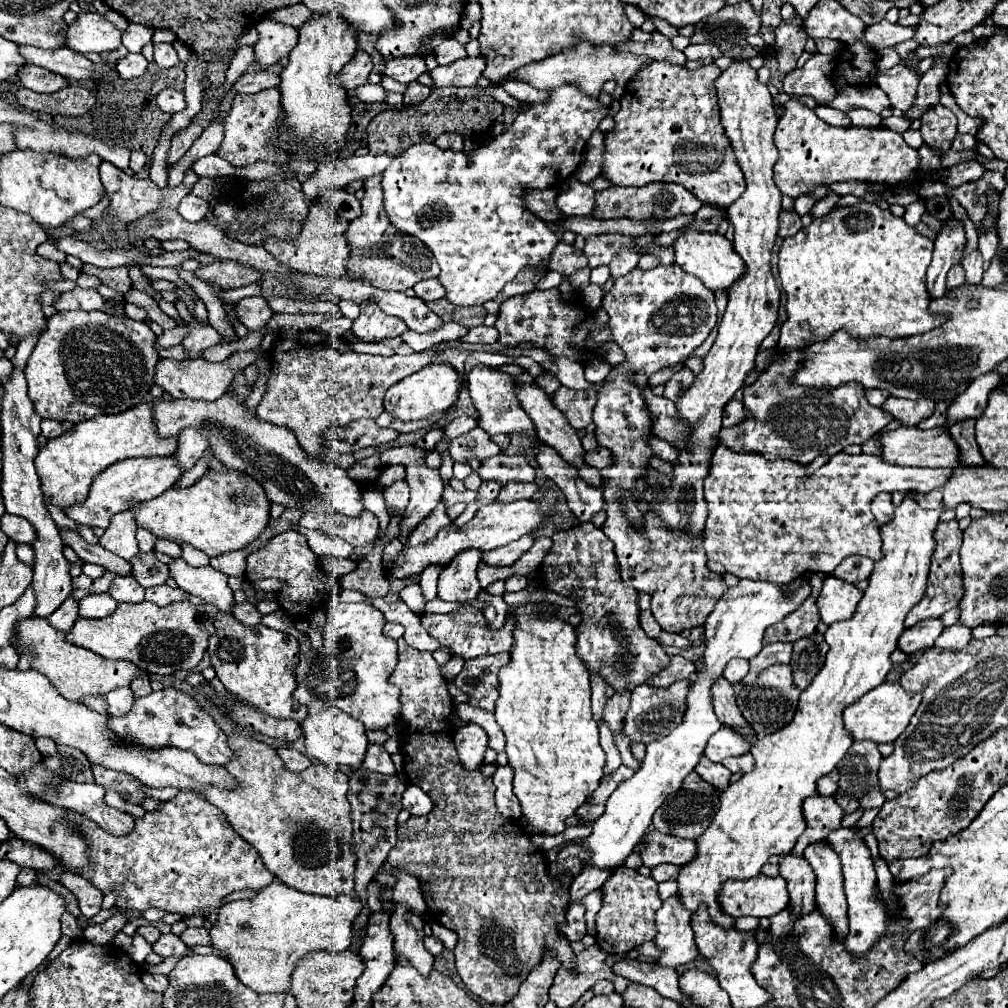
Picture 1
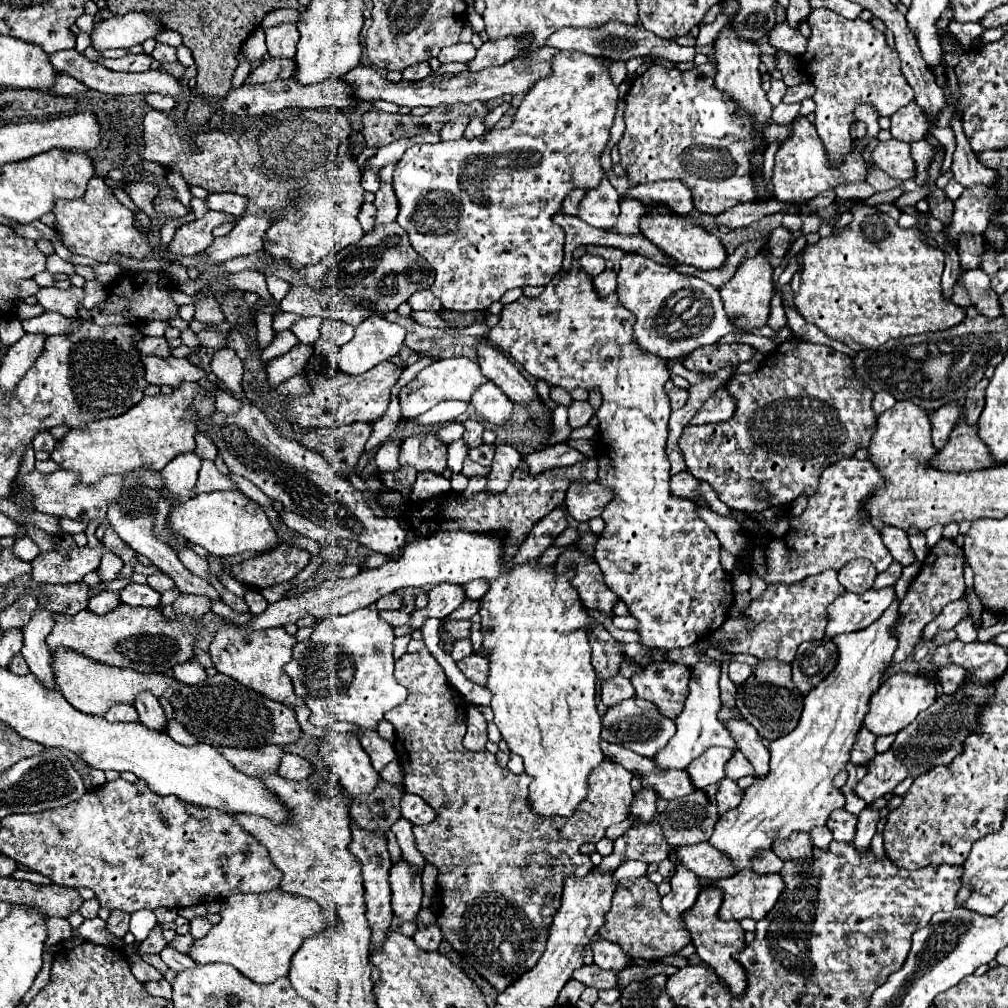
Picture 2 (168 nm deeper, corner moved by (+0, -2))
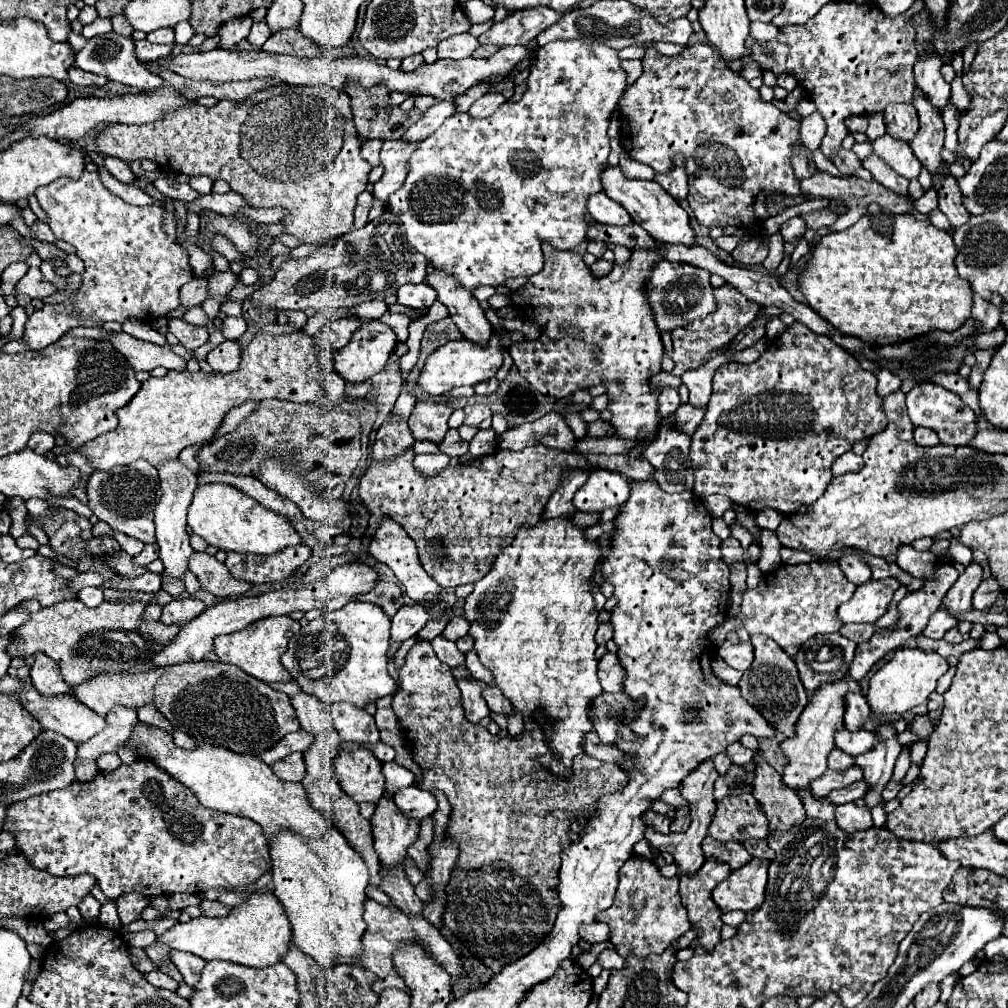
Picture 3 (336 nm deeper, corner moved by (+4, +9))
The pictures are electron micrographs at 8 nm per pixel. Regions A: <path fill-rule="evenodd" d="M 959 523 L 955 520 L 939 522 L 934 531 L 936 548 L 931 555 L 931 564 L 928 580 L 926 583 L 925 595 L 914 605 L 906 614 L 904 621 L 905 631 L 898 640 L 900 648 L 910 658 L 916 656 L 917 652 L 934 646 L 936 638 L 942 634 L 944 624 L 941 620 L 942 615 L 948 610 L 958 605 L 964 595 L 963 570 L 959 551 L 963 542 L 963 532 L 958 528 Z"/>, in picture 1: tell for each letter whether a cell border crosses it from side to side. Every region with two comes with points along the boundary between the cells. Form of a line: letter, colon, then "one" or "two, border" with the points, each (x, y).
A: two, border (940, 618), (924, 618), (905, 629)

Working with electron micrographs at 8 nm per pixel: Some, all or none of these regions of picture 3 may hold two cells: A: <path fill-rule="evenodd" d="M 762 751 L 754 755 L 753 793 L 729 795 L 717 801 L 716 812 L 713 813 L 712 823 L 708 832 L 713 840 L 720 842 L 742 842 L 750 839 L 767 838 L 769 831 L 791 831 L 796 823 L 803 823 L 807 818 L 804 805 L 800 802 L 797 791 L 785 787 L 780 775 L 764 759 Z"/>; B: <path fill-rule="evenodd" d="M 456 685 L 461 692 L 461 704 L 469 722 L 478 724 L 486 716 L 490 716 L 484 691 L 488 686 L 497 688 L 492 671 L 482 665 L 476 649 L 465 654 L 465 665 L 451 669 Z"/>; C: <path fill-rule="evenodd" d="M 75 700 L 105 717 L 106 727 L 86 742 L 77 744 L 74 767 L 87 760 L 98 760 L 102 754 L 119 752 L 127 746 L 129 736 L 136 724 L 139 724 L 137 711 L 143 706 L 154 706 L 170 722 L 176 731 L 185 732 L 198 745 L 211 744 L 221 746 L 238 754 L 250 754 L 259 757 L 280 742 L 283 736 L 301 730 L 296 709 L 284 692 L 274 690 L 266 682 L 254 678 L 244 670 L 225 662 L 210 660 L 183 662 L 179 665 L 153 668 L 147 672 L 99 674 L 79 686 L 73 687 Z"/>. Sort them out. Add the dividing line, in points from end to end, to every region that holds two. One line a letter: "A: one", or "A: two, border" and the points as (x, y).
A: two, border (753, 793), (767, 819), (769, 830)
B: two, border (465, 664), (466, 668), (477, 679), (481, 679), (487, 684)
C: two, border (136, 711), (131, 707), (116, 705), (104, 716)

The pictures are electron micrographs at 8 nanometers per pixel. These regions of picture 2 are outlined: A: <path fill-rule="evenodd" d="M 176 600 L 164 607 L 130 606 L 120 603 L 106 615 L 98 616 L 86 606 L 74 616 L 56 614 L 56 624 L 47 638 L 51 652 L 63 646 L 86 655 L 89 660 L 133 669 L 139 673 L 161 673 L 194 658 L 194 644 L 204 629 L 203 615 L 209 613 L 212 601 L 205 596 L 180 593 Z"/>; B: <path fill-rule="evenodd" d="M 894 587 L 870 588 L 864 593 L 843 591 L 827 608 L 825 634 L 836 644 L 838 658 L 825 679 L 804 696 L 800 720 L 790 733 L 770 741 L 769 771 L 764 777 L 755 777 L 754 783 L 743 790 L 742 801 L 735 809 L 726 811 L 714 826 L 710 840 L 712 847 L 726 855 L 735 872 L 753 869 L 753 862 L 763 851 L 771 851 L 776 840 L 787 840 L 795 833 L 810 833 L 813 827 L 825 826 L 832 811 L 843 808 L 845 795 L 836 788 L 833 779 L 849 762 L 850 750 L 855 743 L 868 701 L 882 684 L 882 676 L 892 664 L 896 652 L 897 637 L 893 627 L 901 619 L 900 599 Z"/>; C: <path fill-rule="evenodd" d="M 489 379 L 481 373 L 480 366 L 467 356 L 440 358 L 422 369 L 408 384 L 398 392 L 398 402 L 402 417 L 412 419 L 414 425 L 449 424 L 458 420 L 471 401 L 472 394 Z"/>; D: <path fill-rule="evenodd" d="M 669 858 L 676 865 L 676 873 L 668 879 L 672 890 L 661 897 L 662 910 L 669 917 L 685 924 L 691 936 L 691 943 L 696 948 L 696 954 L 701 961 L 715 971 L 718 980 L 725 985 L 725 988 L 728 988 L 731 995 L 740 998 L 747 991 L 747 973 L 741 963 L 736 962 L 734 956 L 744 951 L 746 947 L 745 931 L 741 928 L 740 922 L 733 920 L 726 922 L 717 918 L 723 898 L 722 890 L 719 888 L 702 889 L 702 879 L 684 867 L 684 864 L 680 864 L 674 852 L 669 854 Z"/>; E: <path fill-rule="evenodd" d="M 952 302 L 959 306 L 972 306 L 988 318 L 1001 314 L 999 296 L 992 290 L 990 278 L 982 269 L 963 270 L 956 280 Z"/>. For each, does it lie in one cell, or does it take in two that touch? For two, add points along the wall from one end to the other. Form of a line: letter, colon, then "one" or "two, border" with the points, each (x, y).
A: two, border (160, 607), (161, 613), (167, 618), (172, 618), (178, 614), (201, 616)
B: two, border (895, 597), (883, 612), (864, 628), (835, 634), (831, 638)
C: two, border (468, 403), (456, 399), (444, 400), (411, 418)
D: two, border (702, 889), (693, 904), (683, 915), (682, 920)
E: two, border (959, 280), (958, 283), (968, 295), (971, 305)

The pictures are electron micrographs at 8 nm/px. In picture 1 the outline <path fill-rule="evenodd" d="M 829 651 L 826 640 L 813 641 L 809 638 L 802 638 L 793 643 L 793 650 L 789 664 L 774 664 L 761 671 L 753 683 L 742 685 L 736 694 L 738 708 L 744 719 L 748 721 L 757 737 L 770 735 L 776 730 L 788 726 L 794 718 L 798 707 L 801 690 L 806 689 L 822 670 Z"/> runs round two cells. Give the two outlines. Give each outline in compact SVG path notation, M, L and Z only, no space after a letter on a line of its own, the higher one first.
M802 638L793 643L793 650L789 665L793 671L794 684L800 690L806 689L822 670L829 651L826 640L813 641L809 638Z
M774 664L761 671L753 683L742 685L736 694L738 708L757 737L770 735L788 726L798 707L801 690L794 684L793 671L789 664Z

